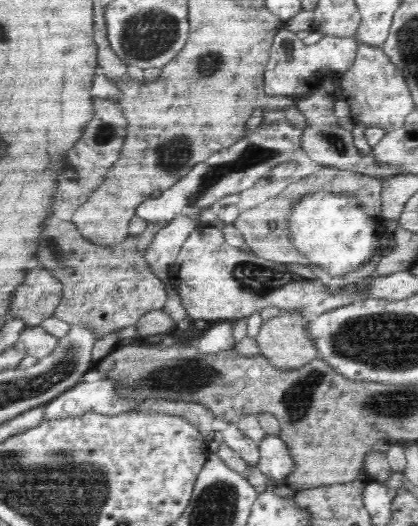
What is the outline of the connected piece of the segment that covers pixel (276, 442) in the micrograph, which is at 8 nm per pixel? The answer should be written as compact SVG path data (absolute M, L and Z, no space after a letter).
M267 435L257 442L259 446L259 464L261 473L269 480L277 481L277 484L286 484L287 476L295 468L295 461L289 455L289 449L279 435Z

